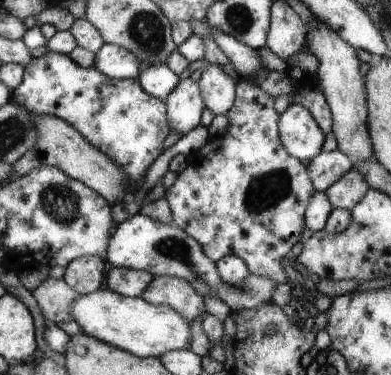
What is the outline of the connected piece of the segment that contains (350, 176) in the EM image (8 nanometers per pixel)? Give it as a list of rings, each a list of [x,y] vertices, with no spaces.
[[[354,169],[349,170],[324,192],[334,209],[351,211],[370,192],[365,177],[360,176]]]

